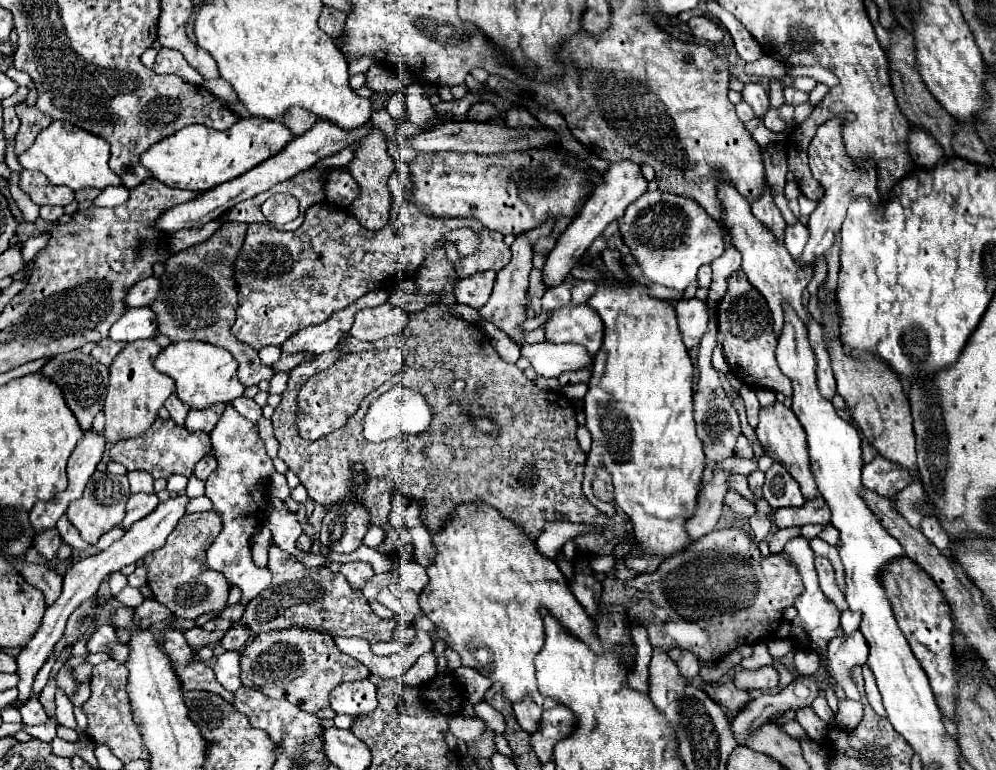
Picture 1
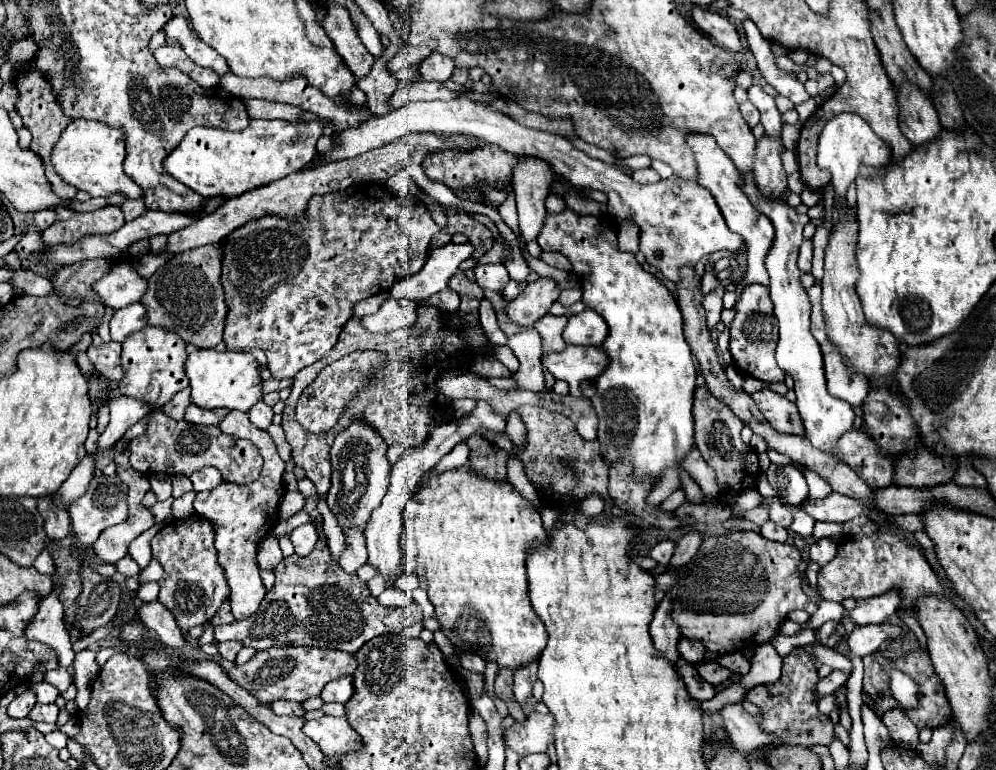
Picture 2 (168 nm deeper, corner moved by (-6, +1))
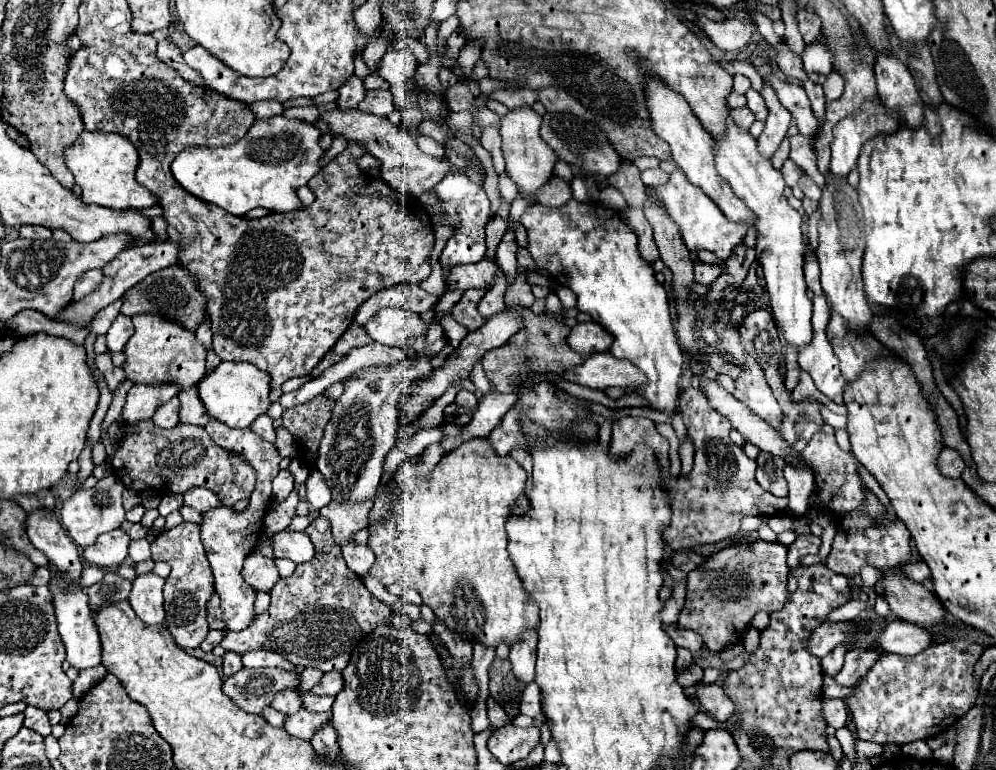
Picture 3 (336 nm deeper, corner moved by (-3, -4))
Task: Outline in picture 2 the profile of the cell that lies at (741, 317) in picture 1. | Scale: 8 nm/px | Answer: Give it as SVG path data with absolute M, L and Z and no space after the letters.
M749 285L743 289L741 299L737 301L737 315L731 323L731 355L735 367L743 377L755 377L767 383L777 383L785 379L785 373L775 363L775 347L777 347L777 319L773 317L773 303L769 297L769 289L765 285Z

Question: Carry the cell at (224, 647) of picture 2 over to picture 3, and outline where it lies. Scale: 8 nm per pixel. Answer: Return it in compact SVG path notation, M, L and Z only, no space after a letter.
M228 650L228 652L222 656L222 672L224 672L226 676L232 676L232 674L238 672L240 668L242 668L242 660L240 660L240 656L238 656L236 652Z

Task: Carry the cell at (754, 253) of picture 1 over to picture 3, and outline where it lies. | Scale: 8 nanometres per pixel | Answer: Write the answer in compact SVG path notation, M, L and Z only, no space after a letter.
M650 80L646 86L646 102L648 102L654 132L670 144L672 158L678 164L678 168L684 170L688 180L694 186L700 186L702 192L706 192L708 198L714 200L714 204L722 210L722 214L726 218L730 218L734 222L746 222L748 226L756 226L756 214L740 198L736 198L730 190L730 184L720 178L720 174L716 170L714 138L702 128L702 124L698 122L698 118L692 114L690 106L686 104L686 100L682 100L680 94L666 90L666 86L662 82Z

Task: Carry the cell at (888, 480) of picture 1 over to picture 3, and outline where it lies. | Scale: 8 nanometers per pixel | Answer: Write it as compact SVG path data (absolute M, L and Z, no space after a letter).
M942 448L942 452L936 458L936 466L946 478L960 478L960 474L964 470L964 462L962 462L960 454L952 448Z

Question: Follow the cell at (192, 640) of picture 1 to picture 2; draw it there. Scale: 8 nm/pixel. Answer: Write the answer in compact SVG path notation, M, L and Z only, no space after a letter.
M321 531L319 541L313 549L311 555L307 557L287 557L283 559L277 569L275 569L275 587L271 593L265 595L265 599L259 605L259 611L243 621L233 621L229 625L219 625L215 627L215 641L241 641L245 647L253 647L257 651L269 649L269 647L323 647L323 649L337 649L337 651L347 651L347 653L357 653L363 643L369 639L381 635L381 633L395 633L403 631L409 621L413 621L411 613L401 613L405 609L389 609L383 607L377 597L371 595L369 587L365 581L361 581L355 573L345 573L337 561L333 561L331 551L327 547L327 537Z

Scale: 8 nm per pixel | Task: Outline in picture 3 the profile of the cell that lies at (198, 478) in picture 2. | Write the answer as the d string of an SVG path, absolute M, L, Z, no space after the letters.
M194 488L184 494L184 502L198 512L206 512L206 510L218 506L218 496L206 488Z

